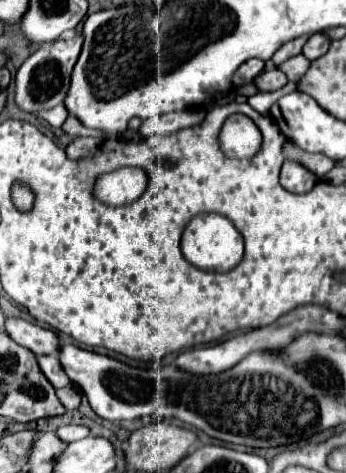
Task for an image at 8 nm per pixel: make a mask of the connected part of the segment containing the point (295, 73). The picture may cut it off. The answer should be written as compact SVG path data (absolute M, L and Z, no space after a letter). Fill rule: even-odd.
M295 55L295 57L287 59L283 65L279 65L277 69L281 69L281 71L287 75L287 79L289 79L289 81L297 83L297 81L307 73L309 65L311 65L311 61L309 61L309 59L305 59L303 55Z

